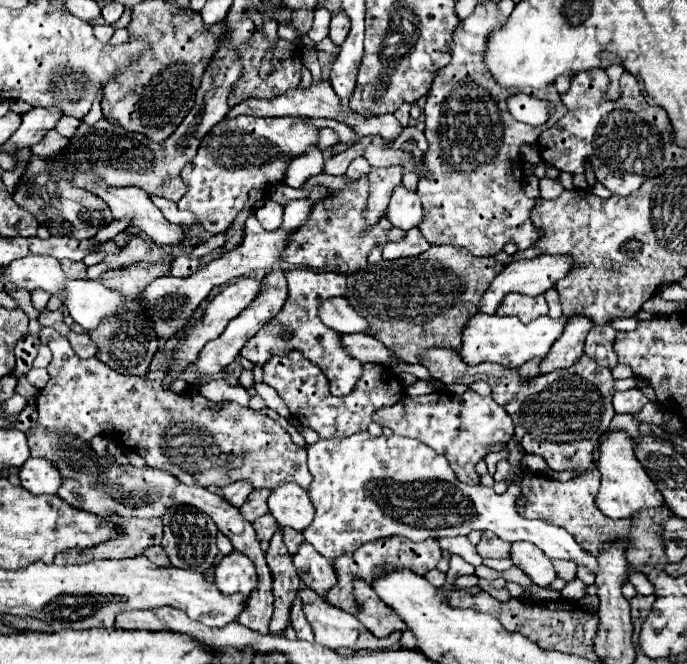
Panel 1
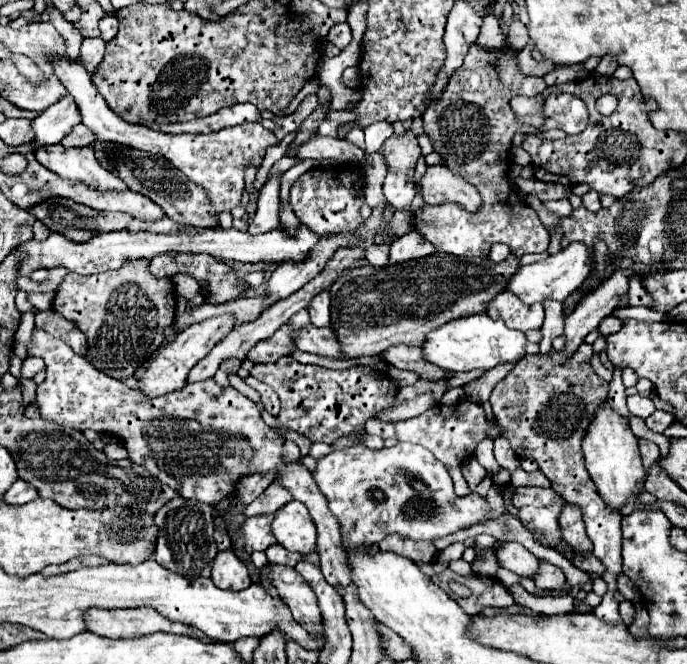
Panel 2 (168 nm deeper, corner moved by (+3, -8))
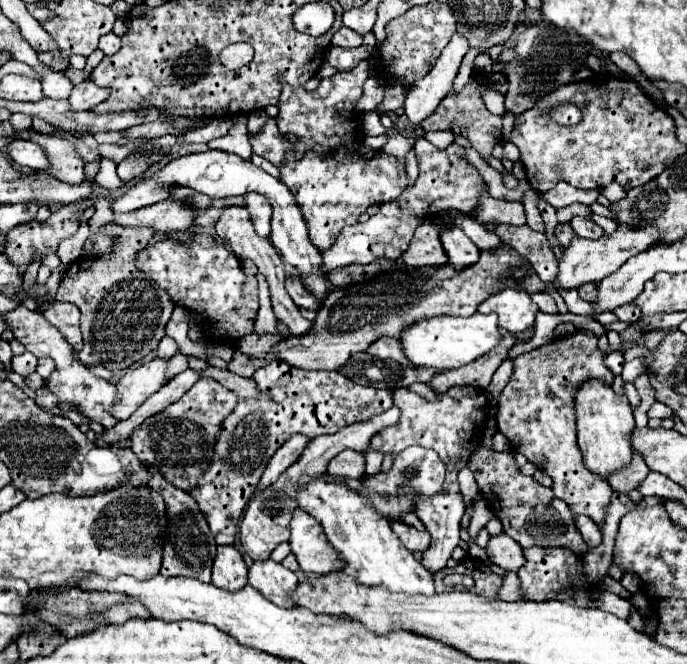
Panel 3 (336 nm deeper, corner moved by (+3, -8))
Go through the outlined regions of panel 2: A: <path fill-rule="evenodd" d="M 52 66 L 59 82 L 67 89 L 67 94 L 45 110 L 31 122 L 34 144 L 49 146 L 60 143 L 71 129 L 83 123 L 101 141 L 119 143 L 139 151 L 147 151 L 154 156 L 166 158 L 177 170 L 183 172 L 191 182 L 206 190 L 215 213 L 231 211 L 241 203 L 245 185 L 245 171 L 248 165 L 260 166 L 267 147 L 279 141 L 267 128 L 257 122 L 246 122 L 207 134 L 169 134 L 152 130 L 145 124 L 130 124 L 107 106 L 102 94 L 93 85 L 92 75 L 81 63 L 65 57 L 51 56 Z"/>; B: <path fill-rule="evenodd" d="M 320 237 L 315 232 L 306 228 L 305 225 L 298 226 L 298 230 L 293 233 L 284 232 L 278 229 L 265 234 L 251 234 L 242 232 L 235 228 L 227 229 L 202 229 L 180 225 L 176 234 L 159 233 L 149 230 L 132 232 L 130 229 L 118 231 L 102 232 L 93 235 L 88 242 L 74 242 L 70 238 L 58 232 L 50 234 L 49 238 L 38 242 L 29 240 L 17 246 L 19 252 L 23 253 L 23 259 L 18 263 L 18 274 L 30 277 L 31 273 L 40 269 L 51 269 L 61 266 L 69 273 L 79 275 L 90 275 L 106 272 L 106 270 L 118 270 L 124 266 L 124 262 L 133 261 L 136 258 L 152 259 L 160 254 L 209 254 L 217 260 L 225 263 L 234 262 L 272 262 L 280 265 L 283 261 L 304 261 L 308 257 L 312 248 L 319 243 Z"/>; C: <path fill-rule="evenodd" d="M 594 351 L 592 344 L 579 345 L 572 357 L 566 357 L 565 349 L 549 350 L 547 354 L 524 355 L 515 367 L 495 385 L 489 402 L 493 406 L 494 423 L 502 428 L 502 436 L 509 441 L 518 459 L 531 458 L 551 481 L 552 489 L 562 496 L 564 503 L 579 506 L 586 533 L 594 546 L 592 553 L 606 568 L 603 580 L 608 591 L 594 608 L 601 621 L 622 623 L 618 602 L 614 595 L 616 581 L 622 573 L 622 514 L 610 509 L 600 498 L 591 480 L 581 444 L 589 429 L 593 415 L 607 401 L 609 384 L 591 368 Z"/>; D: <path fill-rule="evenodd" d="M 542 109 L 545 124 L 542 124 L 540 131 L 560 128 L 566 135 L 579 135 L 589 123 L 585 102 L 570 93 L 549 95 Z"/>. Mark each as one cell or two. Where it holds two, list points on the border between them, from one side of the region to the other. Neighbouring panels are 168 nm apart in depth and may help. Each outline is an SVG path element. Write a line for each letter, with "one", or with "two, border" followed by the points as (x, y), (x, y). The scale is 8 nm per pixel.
A: two, border (67, 93), (74, 99), (82, 122)
B: one
C: one
D: one

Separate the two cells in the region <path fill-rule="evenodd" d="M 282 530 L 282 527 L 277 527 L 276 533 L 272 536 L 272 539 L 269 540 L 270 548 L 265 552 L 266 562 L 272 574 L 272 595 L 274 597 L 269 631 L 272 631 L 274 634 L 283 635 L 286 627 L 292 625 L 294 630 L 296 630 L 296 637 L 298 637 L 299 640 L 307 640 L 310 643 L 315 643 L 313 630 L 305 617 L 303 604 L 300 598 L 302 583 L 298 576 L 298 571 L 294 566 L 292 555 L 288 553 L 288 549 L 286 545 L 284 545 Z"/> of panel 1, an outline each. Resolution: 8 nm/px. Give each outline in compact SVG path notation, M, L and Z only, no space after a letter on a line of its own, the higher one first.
M277 527L276 533L269 540L270 548L265 552L266 562L272 574L274 597L269 631L280 635L283 635L284 630L289 626L290 610L295 602L295 595L302 588L292 555L284 545L282 530L282 527Z
M301 589L297 591L297 594L295 595L295 602L292 604L290 610L289 625L292 625L294 630L296 630L296 637L298 637L299 640L307 640L310 643L315 643L313 630L305 617L300 592Z

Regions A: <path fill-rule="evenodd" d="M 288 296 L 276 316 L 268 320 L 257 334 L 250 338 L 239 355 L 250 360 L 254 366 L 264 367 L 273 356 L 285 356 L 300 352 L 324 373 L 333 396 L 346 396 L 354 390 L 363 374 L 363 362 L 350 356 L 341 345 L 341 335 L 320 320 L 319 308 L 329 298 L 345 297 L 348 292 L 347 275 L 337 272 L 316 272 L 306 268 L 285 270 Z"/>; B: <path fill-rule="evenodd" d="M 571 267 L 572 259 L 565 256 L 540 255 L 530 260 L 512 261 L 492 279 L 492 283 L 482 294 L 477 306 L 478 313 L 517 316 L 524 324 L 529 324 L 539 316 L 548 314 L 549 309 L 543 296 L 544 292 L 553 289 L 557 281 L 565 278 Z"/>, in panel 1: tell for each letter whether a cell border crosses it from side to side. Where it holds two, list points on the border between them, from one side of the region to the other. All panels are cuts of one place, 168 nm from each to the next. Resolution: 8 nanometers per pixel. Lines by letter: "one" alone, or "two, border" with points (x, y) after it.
A: one
B: two, border (542, 295), (540, 293), (526, 295), (511, 292), (500, 302), (495, 312)

